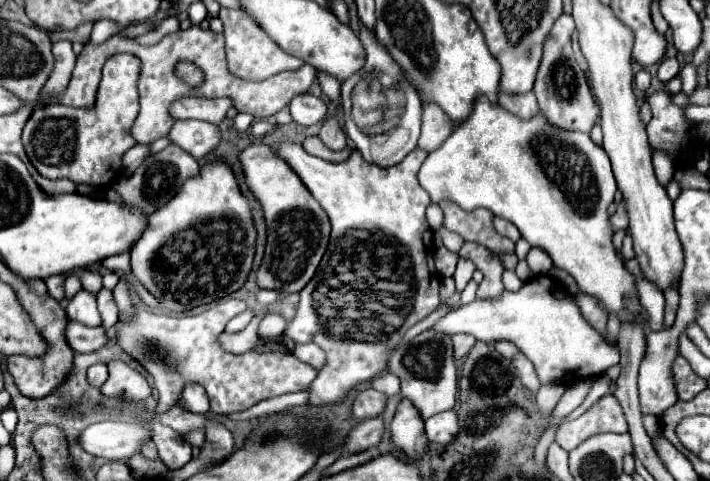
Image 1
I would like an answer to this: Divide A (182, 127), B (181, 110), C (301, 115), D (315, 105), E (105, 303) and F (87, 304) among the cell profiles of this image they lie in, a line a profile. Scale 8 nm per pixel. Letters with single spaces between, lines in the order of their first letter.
A
B
C D
E
F

